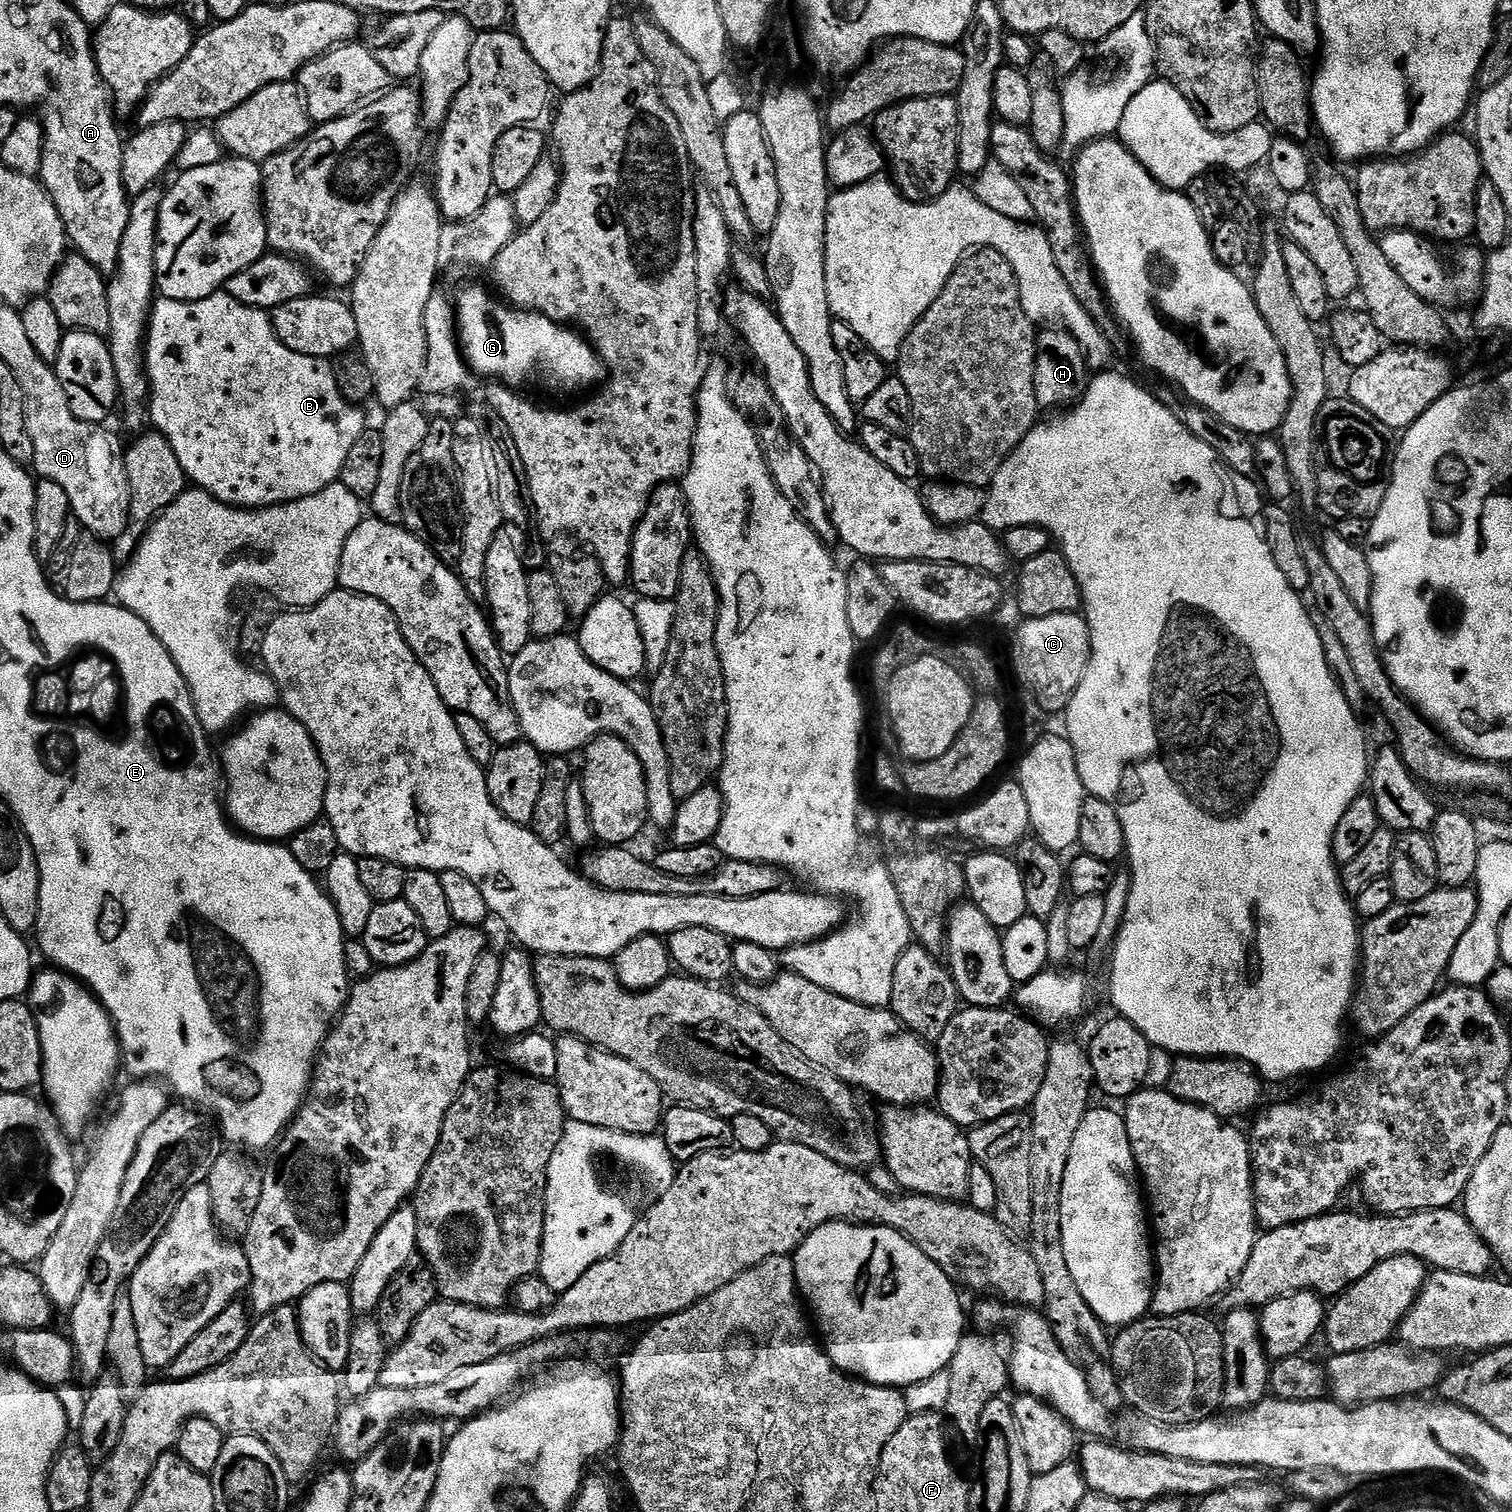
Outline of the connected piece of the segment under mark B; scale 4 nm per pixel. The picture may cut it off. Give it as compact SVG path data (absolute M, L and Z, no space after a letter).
M224 290L201 300L160 298L153 303L146 337L146 371L150 389L150 399L147 401L149 404L146 404L146 408L150 413L151 427L168 439L174 454L178 454L178 462L182 462L182 470L199 491L208 492L222 503L235 508L272 508L275 504L285 504L301 500L303 496L313 496L318 494L318 490L337 483L342 466L346 462L346 454L350 454L350 446L354 446L354 442L358 442L358 438L366 430L361 409L348 403L340 393L331 363L327 359L298 354L287 348L276 337L272 317L265 309L246 306L230 298Z

